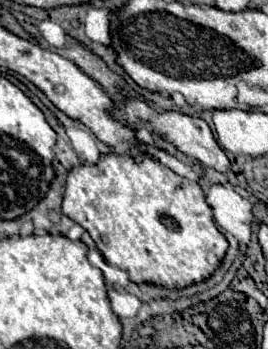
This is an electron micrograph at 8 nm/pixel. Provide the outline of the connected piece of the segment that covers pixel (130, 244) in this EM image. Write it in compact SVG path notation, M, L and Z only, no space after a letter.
M101 155L97 165L75 167L67 177L63 213L85 227L95 245L111 267L119 267L133 283L155 283L165 289L185 289L209 279L221 265L229 247L225 235L213 221L211 207L205 201L203 189L185 177L173 173L153 157L135 163L131 155Z

